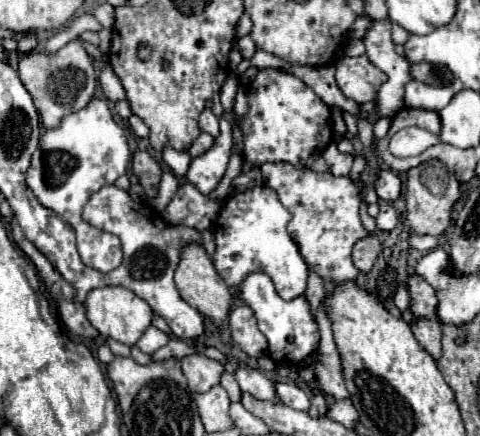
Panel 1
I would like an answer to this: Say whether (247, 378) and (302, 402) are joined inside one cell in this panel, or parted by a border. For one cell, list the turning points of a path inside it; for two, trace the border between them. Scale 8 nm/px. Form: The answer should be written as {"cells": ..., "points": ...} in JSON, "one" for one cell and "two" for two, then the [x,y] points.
{"cells":"two","points":[[275,383],[275,390],[278,394],[279,402]]}

